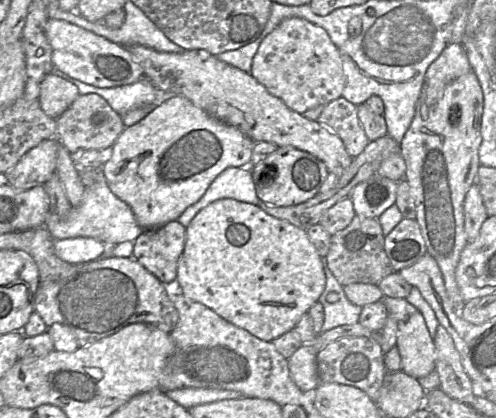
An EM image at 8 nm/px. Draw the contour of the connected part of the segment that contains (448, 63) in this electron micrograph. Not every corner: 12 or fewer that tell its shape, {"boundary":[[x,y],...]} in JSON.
{"boundary":[[448,44],[424,82],[449,83],[471,71],[463,45]]}

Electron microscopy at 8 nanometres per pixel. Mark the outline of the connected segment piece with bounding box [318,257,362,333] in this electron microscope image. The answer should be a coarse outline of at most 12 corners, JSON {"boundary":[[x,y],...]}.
{"boundary":[[321,258],[326,285],[322,333],[359,322],[362,307],[352,304]]}

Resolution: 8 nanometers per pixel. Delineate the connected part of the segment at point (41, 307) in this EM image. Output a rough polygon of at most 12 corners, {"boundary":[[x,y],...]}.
{"boundary":[[132,257],[39,283],[34,311],[79,347],[134,323],[171,332],[164,284]]}

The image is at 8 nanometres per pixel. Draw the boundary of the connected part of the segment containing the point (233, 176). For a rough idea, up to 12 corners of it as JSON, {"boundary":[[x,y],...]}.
{"boundary":[[251,167],[220,173],[177,219],[186,229],[219,199],[259,205]]}

